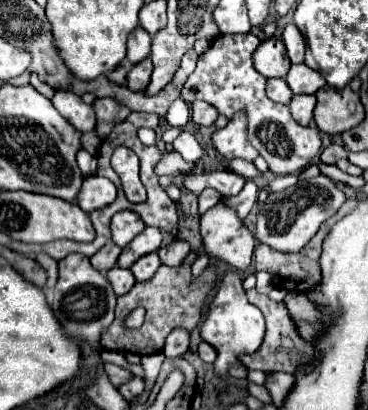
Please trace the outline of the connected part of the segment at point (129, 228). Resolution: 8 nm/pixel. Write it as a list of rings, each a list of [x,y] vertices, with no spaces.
[[[121,211],[121,213],[115,213],[111,219],[111,235],[119,247],[125,247],[127,243],[131,243],[133,237],[137,237],[143,229],[145,229],[145,223],[135,211]]]

